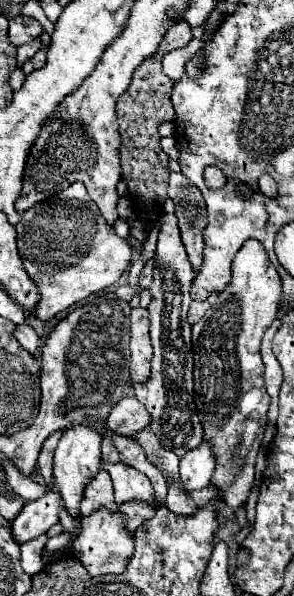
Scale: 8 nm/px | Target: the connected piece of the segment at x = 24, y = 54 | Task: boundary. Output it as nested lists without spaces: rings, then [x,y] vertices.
[[[35,38],[31,44],[25,44],[25,46],[19,46],[17,48],[17,64],[19,68],[41,48],[41,38]]]

